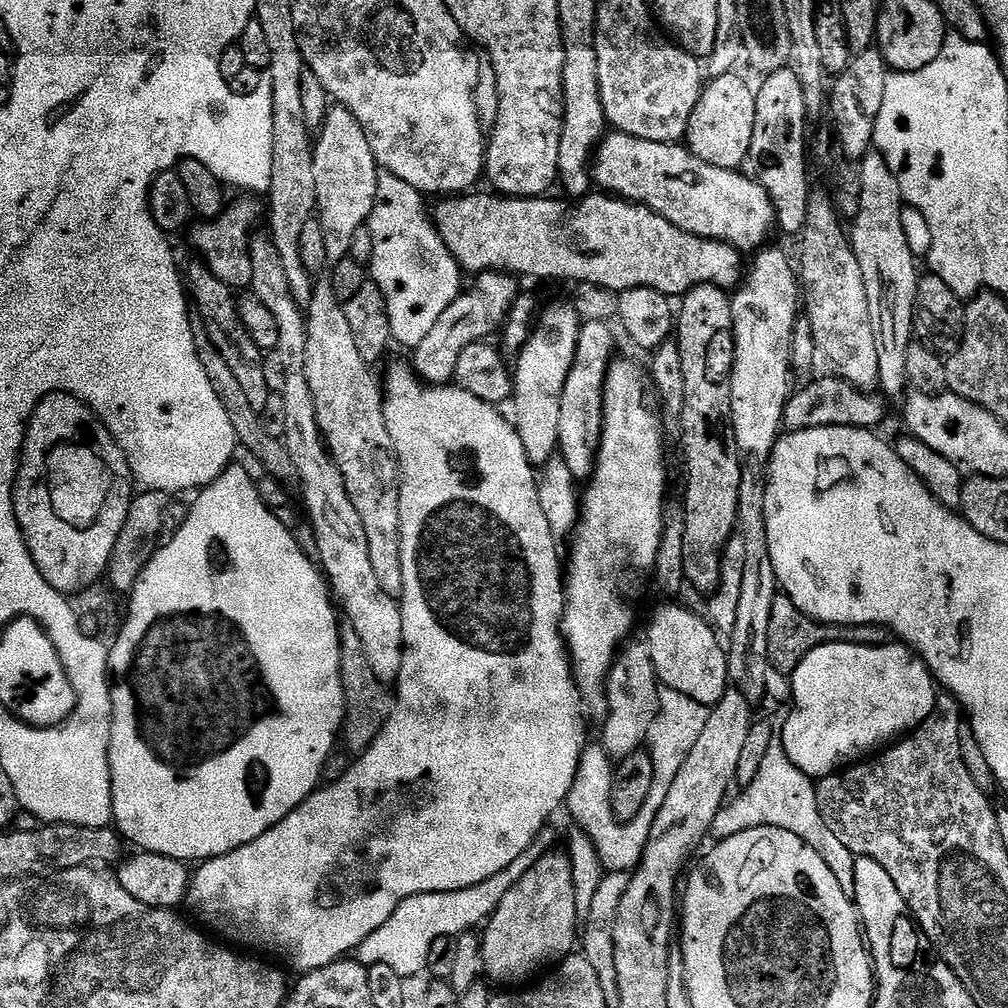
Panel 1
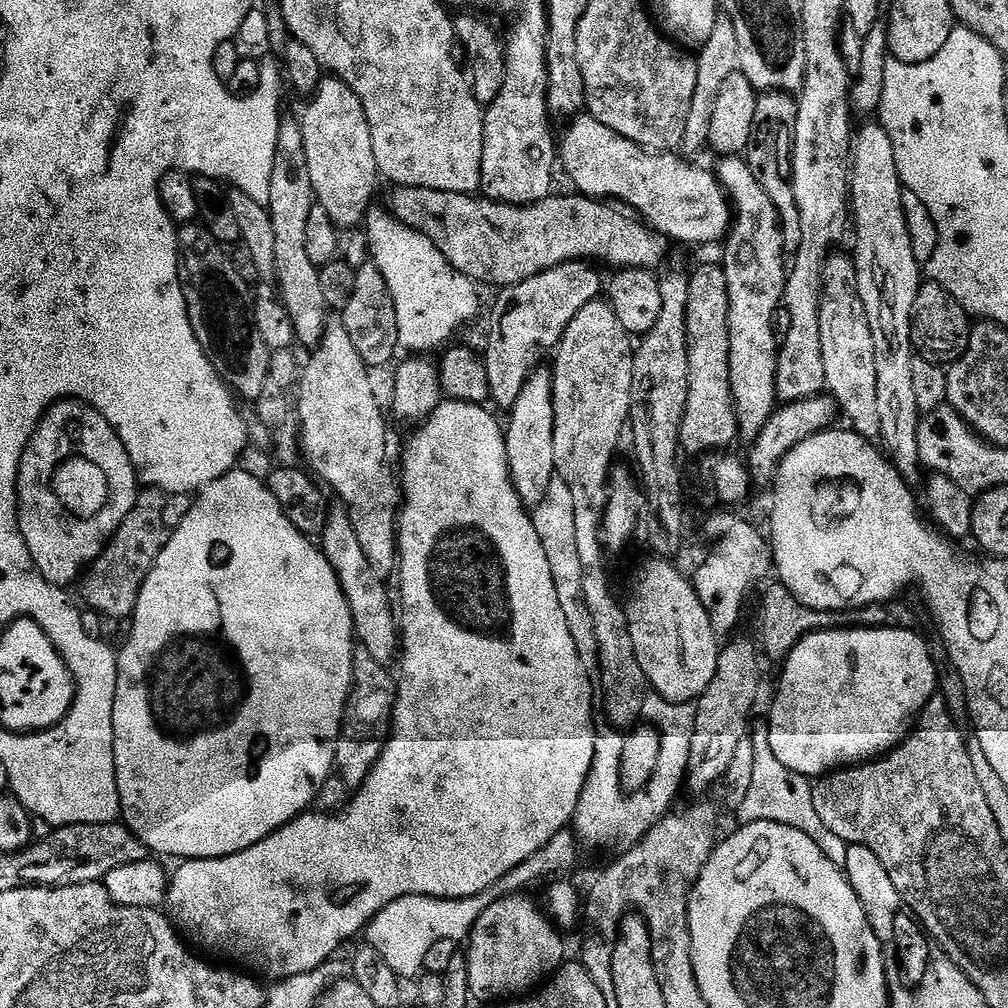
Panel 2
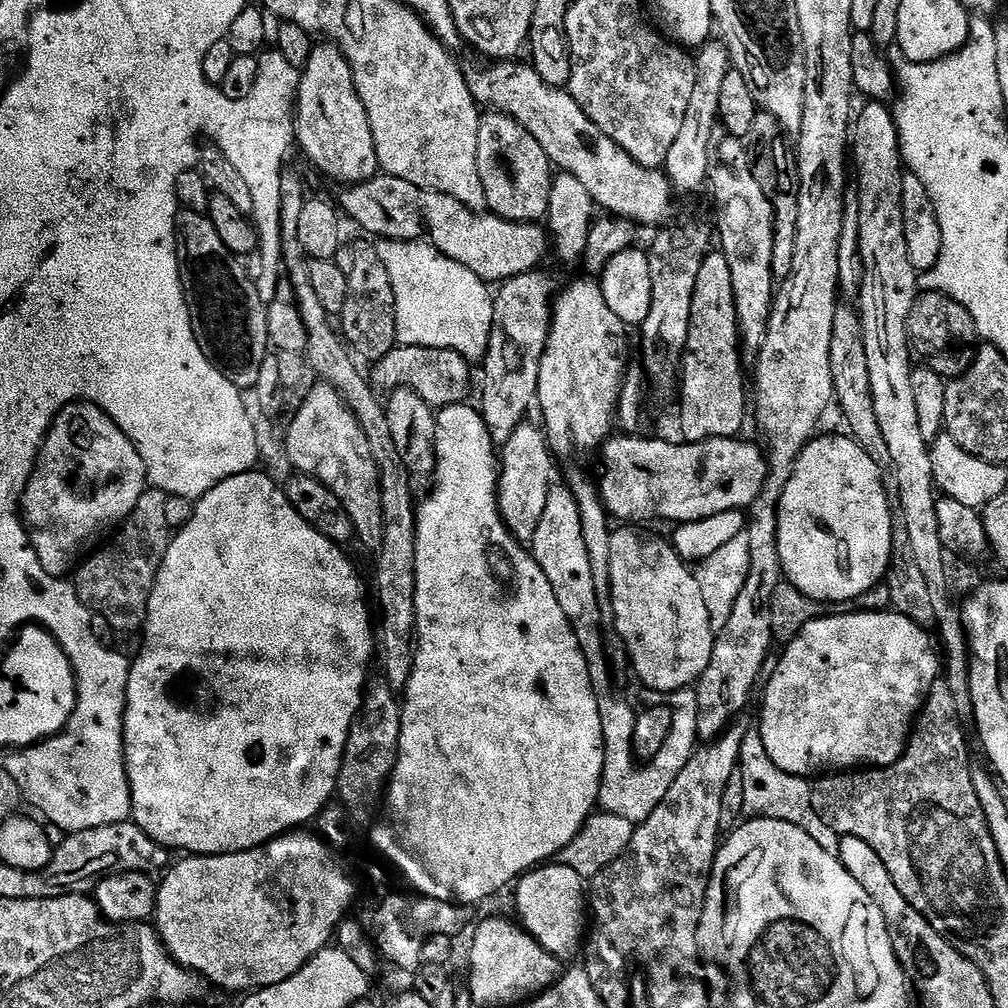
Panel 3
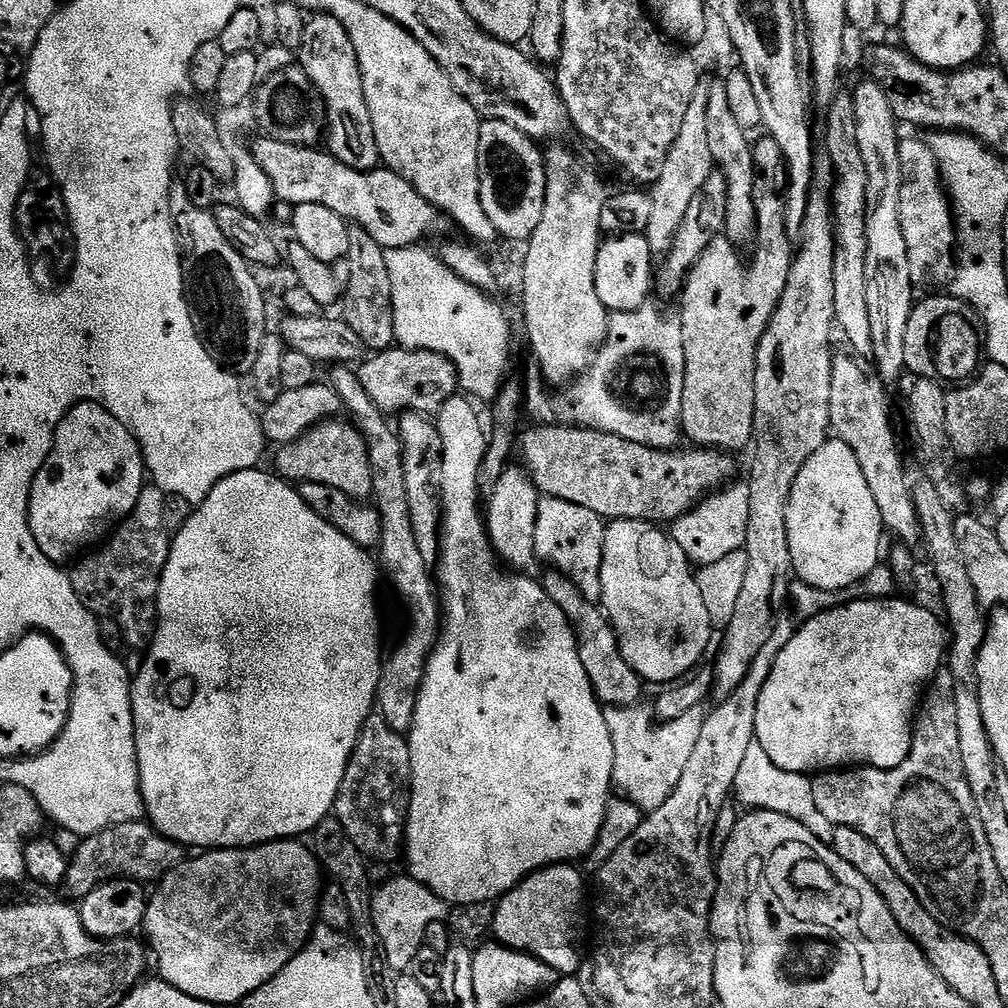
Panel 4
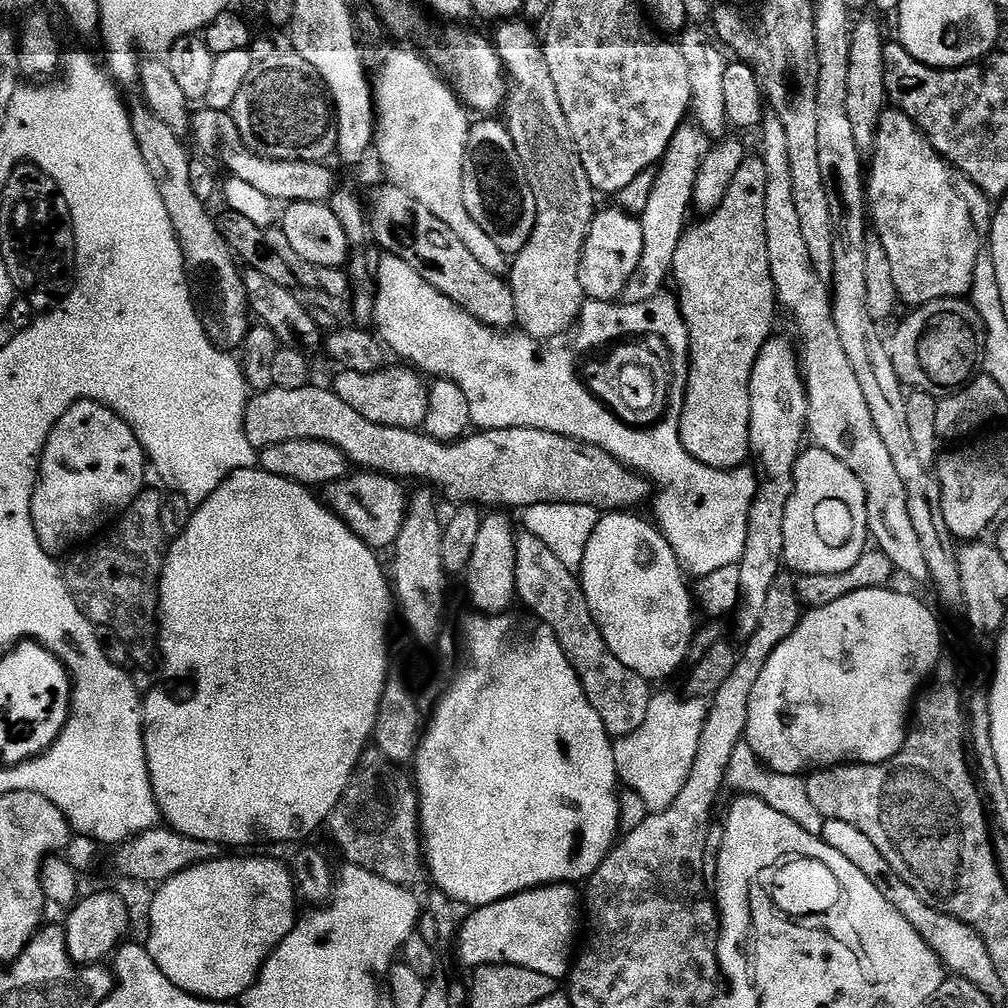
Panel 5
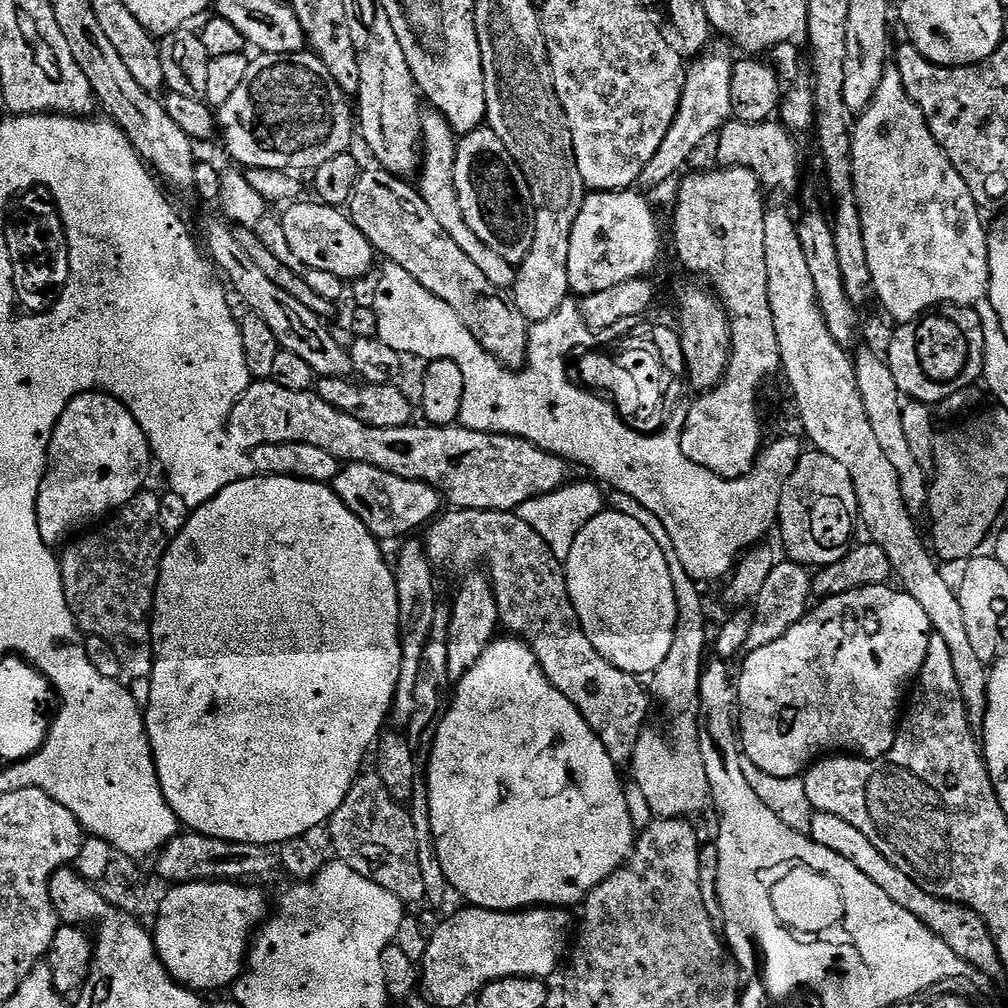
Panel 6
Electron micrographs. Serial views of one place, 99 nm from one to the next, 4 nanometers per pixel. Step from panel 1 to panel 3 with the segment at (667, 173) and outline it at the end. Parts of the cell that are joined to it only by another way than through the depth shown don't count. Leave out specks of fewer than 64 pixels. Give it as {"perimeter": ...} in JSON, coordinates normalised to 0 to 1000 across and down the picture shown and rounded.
{"perimeter":[[[488,62],[480,68],[461,66],[460,76],[473,104],[509,115],[523,131],[530,133],[534,145],[542,149],[545,159],[557,172],[573,177],[573,181],[585,188],[588,203],[595,205],[596,202],[600,211],[619,215],[635,224],[655,224],[666,219],[669,188],[662,174],[650,167],[633,165],[621,149],[611,144],[609,137],[597,133],[597,129],[585,121],[564,91],[538,81],[527,63],[516,63]]]}

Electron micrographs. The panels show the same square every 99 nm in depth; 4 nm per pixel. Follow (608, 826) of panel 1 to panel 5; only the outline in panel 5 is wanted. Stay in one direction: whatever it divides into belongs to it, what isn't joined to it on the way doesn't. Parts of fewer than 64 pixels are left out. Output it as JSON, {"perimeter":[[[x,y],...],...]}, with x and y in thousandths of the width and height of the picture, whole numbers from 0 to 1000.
{"perimeter":[[[674,687],[650,691],[649,704],[641,708],[639,721],[610,735],[611,769],[622,785],[631,786],[647,806],[660,806],[681,780],[692,752],[694,733],[702,714],[703,699],[697,693],[680,692]]]}

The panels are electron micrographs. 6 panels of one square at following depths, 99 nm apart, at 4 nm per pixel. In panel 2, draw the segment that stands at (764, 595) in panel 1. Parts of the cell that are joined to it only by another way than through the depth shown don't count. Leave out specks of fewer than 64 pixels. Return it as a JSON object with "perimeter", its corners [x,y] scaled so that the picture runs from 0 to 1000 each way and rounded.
{"perimeter":[[[737,154],[719,155],[713,160],[712,178],[722,192],[728,207],[726,224],[717,239],[718,258],[716,265],[720,272],[720,288],[722,289],[722,326],[724,327],[724,383],[726,398],[729,403],[730,423],[733,434],[740,438],[750,436],[756,424],[769,409],[772,401],[770,391],[770,368],[772,367],[772,329],[766,326],[778,297],[778,281],[782,278],[780,251],[778,248],[778,226],[774,222],[774,213],[760,188],[748,177],[741,158]]]}

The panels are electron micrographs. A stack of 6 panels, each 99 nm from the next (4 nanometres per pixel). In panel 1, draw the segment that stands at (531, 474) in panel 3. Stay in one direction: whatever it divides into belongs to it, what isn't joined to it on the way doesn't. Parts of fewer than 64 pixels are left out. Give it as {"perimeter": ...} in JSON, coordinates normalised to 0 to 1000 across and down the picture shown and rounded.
{"perimeter":[[[570,301],[548,302],[531,315],[524,337],[517,343],[510,357],[508,374],[508,410],[512,430],[522,446],[524,456],[530,462],[539,462],[555,445],[555,408],[558,387],[562,375],[565,375],[565,363],[569,363],[569,351],[573,345],[576,313]]]}

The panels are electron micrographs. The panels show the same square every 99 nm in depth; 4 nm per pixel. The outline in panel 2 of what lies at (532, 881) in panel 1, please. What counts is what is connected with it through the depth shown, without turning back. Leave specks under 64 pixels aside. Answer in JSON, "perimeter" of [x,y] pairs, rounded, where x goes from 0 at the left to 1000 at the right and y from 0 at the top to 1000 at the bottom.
{"perimeter":[[[524,887],[499,889],[490,895],[462,930],[467,991],[516,990],[539,977],[561,955],[560,933],[556,929],[559,929],[557,922]]]}

